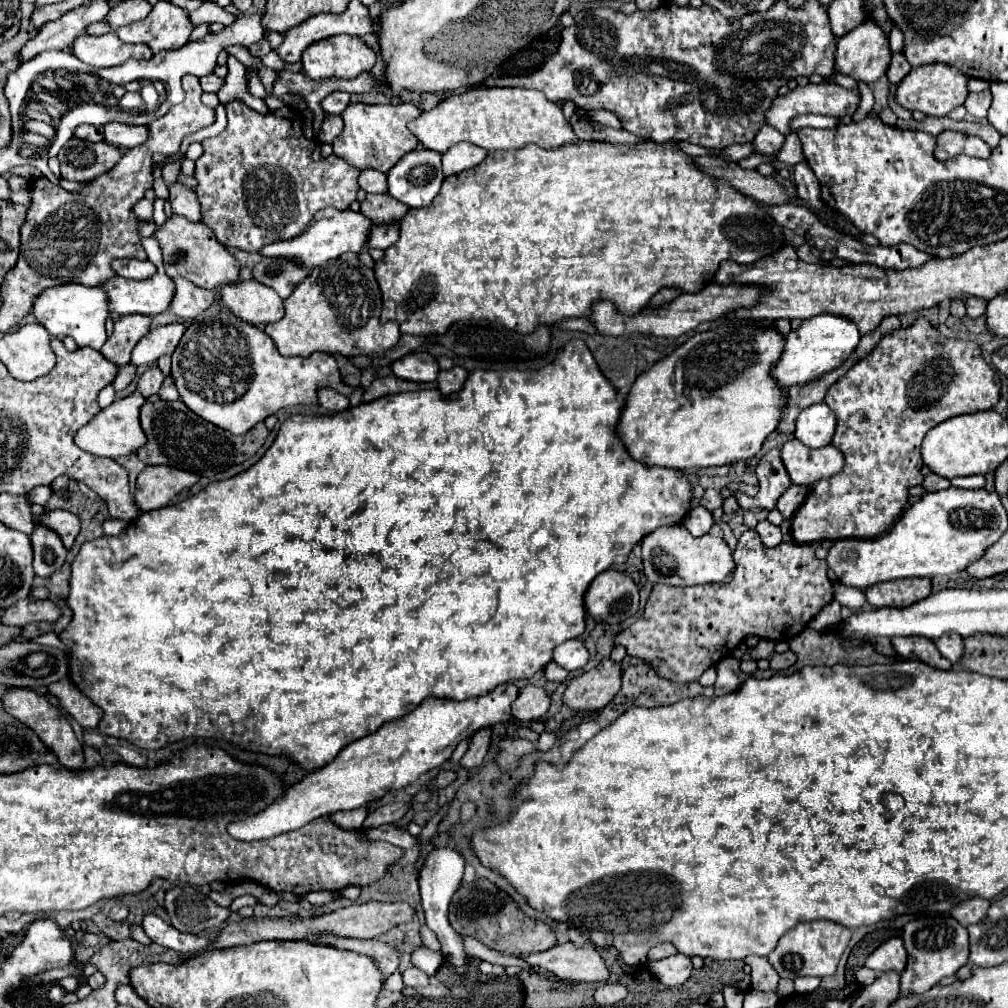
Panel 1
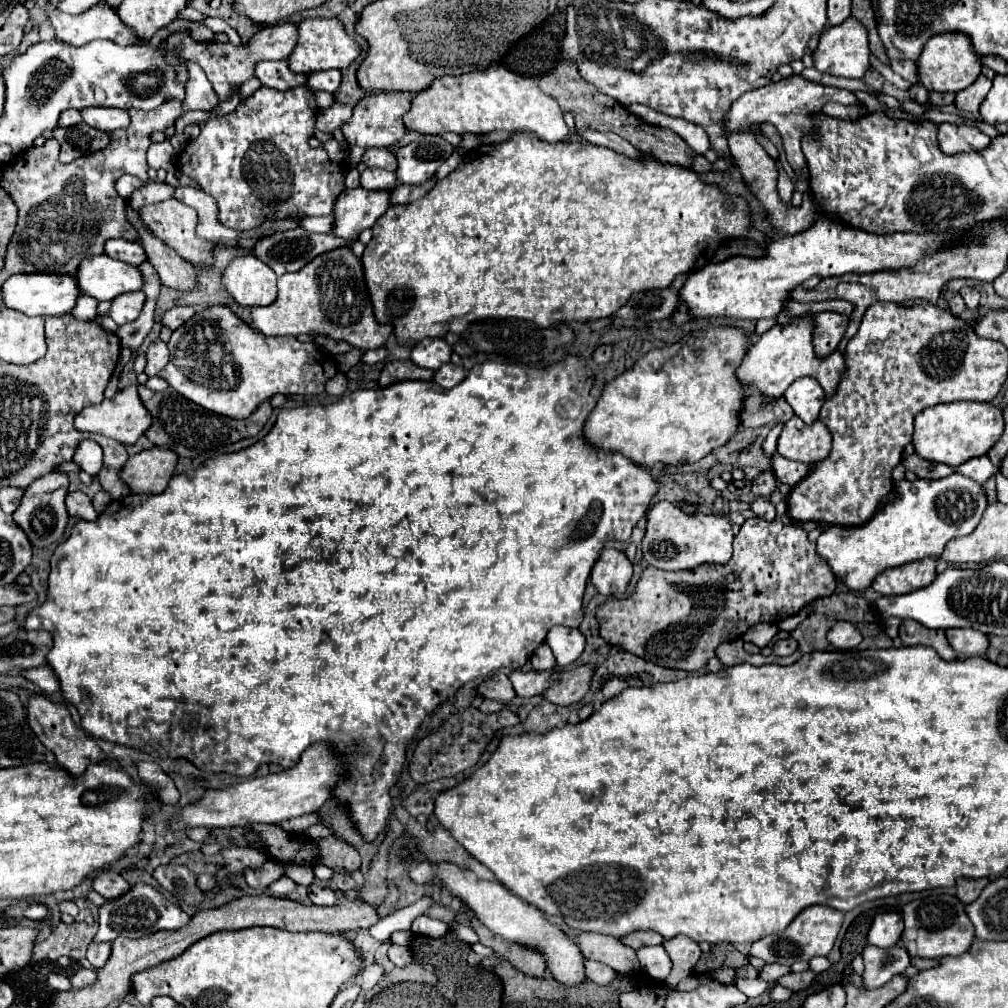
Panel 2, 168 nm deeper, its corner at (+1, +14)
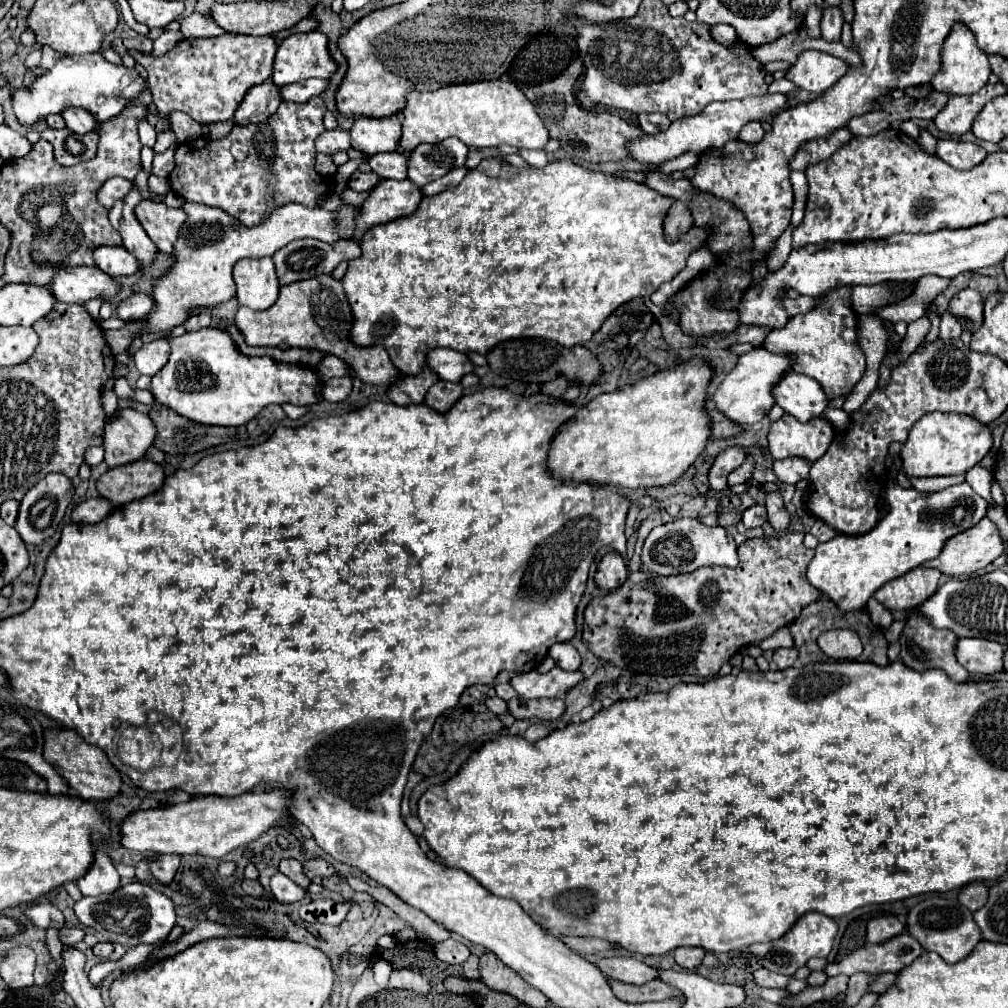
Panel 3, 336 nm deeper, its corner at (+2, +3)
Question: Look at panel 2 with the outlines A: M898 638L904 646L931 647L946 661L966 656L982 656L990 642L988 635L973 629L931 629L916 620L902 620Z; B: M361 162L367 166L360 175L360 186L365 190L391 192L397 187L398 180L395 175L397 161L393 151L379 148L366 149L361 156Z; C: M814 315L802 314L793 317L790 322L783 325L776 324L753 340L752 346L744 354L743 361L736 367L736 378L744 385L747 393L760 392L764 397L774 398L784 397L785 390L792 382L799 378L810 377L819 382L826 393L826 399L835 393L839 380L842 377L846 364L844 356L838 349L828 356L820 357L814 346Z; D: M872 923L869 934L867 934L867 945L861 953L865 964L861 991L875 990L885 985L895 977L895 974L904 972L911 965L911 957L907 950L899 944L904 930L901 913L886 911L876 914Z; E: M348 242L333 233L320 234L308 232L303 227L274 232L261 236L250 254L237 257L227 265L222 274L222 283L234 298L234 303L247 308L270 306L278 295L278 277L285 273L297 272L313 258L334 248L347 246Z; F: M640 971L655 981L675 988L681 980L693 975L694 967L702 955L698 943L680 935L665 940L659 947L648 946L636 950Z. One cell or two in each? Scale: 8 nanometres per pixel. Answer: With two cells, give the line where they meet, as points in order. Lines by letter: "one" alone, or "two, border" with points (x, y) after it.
A: two, border (945, 629), (944, 636), (959, 657)
B: two, border (367, 168), (381, 168), (394, 172)
C: one
D: two, border (898, 944), (890, 947), (867, 945)
E: two, border (250, 252), (263, 261), (278, 276)
F: two, border (662, 945), (671, 963), (671, 969), (663, 982)

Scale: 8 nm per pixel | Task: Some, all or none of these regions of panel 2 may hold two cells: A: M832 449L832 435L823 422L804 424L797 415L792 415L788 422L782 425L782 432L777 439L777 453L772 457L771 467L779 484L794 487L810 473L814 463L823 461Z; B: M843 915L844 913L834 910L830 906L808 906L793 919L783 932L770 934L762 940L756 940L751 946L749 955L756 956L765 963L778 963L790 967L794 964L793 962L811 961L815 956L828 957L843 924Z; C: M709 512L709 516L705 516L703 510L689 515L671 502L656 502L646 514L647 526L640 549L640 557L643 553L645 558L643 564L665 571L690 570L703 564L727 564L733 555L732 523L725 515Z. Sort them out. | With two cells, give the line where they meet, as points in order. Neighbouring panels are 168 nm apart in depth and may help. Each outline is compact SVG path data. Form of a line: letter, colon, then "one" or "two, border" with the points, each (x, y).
A: two, border (777, 453), (789, 459), (802, 461), (810, 466)
B: one
C: one

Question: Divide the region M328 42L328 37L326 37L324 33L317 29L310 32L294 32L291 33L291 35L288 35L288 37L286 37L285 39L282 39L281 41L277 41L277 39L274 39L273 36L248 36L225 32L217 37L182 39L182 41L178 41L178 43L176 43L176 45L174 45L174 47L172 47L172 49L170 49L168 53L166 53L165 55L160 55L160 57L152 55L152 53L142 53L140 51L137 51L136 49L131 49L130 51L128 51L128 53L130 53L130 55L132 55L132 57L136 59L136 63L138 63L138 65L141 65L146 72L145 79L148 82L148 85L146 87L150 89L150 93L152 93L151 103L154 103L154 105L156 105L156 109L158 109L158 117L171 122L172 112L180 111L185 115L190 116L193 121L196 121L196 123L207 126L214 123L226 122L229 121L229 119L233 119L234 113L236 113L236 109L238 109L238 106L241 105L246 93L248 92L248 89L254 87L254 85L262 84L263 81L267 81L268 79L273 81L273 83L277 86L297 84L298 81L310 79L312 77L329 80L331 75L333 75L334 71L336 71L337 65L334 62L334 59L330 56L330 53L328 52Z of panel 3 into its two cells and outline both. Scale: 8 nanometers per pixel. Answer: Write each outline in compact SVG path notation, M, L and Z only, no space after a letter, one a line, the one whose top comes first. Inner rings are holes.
M320 30L310 32L294 32L277 42L278 49L274 55L272 74L269 78L277 86L297 84L298 81L320 78L330 79L337 65L328 52L328 37Z
M225 32L217 37L182 39L182 41L178 41L178 43L176 43L176 45L174 45L174 47L172 47L172 49L170 49L168 53L166 53L165 55L160 55L160 57L152 55L152 53L142 53L140 51L137 51L136 49L131 49L130 51L128 51L128 53L130 53L130 55L132 55L134 59L136 59L136 63L138 63L138 65L141 65L146 72L145 79L148 82L148 85L146 87L150 89L150 93L152 93L151 103L154 103L154 105L156 105L156 109L158 109L158 117L171 122L172 112L180 111L185 115L190 116L193 121L196 121L196 123L207 126L233 119L234 113L236 113L236 109L238 109L238 106L241 105L246 93L248 92L248 89L254 87L254 85L262 84L263 81L267 81L271 77L274 55L276 55L276 49L278 49L277 42L277 39L274 39L273 36L248 36Z

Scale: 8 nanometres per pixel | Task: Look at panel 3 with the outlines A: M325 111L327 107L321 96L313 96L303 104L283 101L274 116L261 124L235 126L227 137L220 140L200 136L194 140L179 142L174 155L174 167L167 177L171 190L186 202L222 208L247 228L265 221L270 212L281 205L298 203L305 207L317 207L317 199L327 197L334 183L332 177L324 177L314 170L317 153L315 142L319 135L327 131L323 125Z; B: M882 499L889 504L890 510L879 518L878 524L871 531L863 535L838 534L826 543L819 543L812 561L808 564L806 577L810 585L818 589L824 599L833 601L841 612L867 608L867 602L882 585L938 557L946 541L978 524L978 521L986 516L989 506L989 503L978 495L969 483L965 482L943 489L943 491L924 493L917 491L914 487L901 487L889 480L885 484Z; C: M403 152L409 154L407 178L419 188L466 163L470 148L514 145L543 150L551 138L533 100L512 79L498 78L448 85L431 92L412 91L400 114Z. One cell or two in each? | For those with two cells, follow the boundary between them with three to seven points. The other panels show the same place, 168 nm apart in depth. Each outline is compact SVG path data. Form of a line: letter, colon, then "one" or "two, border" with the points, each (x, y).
A: one
B: one
C: two, border (469, 148), (457, 137), (449, 136), (437, 142), (421, 143), (409, 154)

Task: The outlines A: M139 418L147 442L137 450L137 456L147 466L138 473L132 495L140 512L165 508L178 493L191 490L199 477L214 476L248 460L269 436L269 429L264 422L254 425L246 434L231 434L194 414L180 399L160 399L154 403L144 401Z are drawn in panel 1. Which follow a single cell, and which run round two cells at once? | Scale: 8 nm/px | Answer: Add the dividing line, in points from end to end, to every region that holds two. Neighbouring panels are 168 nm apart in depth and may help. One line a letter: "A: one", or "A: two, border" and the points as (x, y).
A: two, border (147, 465), (170, 465), (194, 473), (198, 477)

